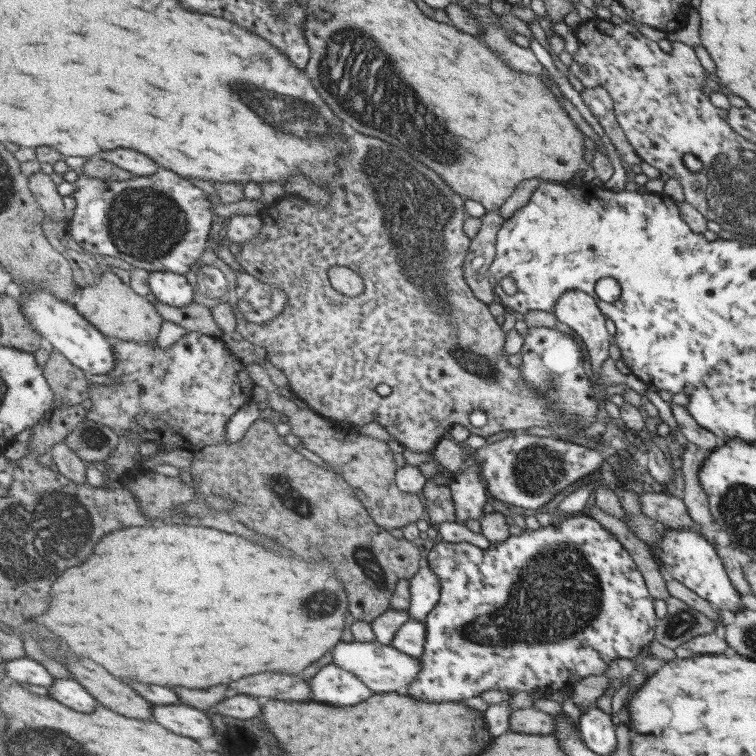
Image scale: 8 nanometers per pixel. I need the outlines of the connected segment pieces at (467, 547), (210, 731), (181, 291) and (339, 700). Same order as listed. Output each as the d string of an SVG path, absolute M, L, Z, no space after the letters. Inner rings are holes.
M582 514L555 516L554 523L540 526L536 530L525 530L519 536L509 536L505 542L492 543L491 548L482 550L479 546L468 542L436 541L428 556L429 566L439 575L441 581L441 598L437 606L429 613L425 620L427 637L425 640L424 654L421 658L423 672L419 678L408 686L405 694L415 699L434 703L447 701L463 702L468 698L480 697L485 690L510 689L516 692L554 692L571 689L580 679L591 675L605 675L611 662L621 658L635 660L641 650L651 644L656 638L657 614L653 608L655 598L649 592L645 576L636 566L627 548L621 544L617 537L609 532L600 521Z
M154 704L153 718L181 736L201 740L215 736L215 726L206 711L185 704Z
M167 270L150 272L149 286L152 294L165 304L185 308L193 303L195 292L185 275Z
M331 663L309 679L313 689L311 701L333 704L333 706L351 706L375 695L373 689L351 671Z

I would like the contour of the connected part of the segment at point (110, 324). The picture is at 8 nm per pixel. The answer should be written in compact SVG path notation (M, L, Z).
M116 270L105 272L94 284L84 287L75 301L78 311L106 336L135 342L155 342L162 332L164 316L143 295L132 289L127 277Z

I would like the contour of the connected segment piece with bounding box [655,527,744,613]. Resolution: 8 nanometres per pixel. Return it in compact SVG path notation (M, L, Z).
M667 527L655 550L655 559L664 566L666 576L691 589L703 600L707 600L717 612L729 610L735 613L744 608L739 593L731 585L721 565L719 554L703 535L693 530L675 530L675 528Z

